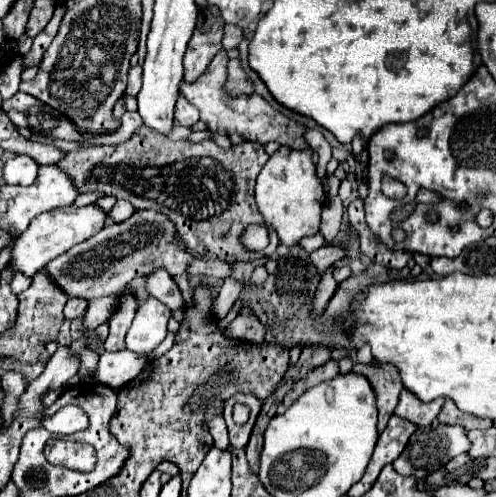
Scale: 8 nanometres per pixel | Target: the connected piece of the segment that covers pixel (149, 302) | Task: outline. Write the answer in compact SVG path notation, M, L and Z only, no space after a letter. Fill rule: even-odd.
M148 296L136 310L134 322L126 334L126 348L138 356L148 356L164 340L168 318L168 306Z

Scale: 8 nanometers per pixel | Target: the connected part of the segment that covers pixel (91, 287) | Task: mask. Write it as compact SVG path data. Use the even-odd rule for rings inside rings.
M136 210L120 224L108 222L88 242L80 242L80 246L48 262L46 270L68 296L92 300L122 292L132 278L148 276L156 268L166 268L170 276L182 276L192 260L194 256L178 246L178 234L174 234L170 218L156 210Z

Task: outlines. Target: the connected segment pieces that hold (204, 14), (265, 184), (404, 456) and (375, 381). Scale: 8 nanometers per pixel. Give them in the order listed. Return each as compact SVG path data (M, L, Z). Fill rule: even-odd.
M216 6L200 10L196 30L184 54L184 82L196 82L208 68L210 60L218 54L222 48L222 28L224 20Z
M282 146L270 156L256 182L256 204L264 216L264 224L274 228L280 236L280 244L296 246L302 238L314 236L320 226L320 212L326 200L322 180L316 176L312 162L312 150L290 150Z
M434 424L434 426L426 426L426 428L418 428L410 440L408 446L404 448L404 452L394 460L394 468L398 474L402 476L410 476L414 474L416 478L426 478L428 474L440 470L448 460L452 460L458 454L464 454L470 448L470 442L466 438L466 430L462 426L446 426L446 424Z
M356 362L354 372L364 374L374 392L376 392L376 404L378 404L378 430L382 432L390 420L390 416L394 414L394 408L398 404L398 396L402 392L402 380L398 374L398 368L390 366L390 364L360 364Z

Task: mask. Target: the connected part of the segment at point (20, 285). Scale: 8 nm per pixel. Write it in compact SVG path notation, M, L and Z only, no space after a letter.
M16 272L14 280L12 280L12 290L14 290L14 294L24 292L24 290L30 286L30 282L32 282L32 278L28 278L28 276L22 274L22 272Z

